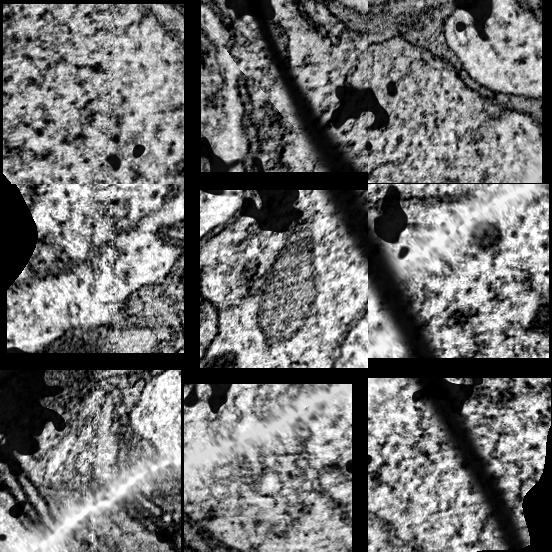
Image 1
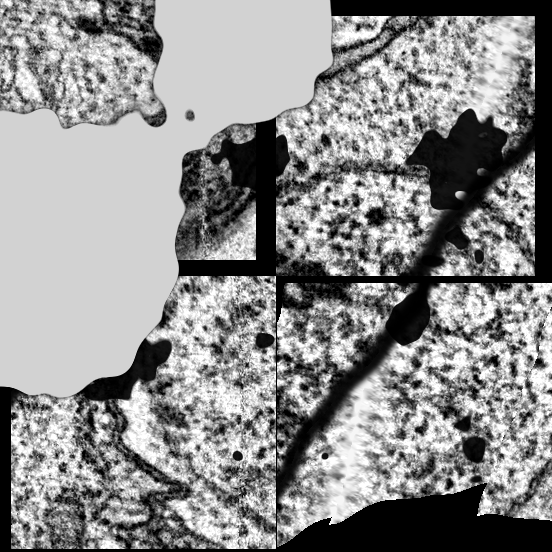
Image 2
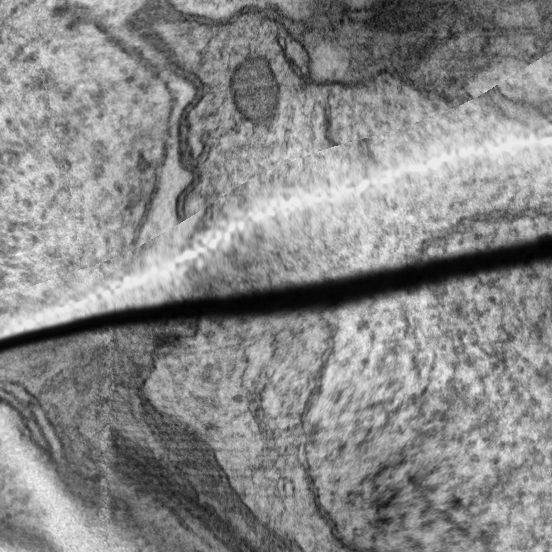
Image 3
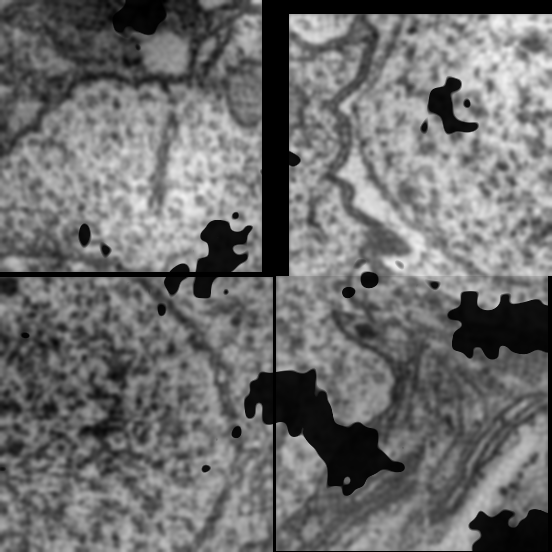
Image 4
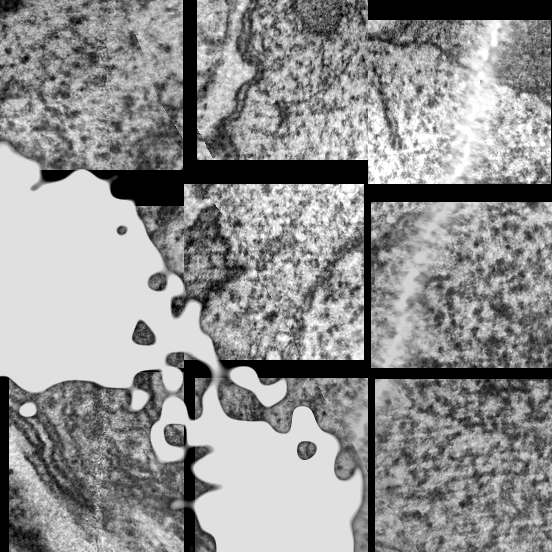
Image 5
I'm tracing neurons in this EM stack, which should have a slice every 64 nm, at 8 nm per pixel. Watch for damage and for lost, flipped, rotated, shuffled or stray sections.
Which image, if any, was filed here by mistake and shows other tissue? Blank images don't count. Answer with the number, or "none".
none

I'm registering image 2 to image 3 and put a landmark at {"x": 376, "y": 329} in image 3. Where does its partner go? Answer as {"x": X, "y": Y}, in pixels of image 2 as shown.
{"x": 535, "y": 331}

